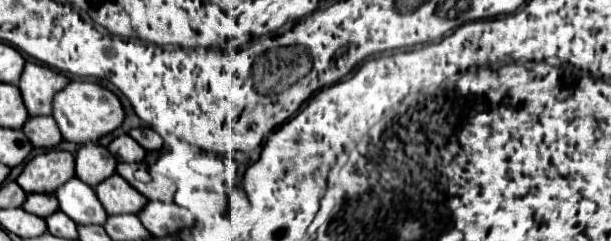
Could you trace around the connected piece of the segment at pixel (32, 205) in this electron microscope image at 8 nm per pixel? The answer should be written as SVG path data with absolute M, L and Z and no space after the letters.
M27 194L27 198L25 198L21 208L25 212L41 216L41 218L45 218L45 216L53 214L55 210L59 210L57 198L53 194Z

